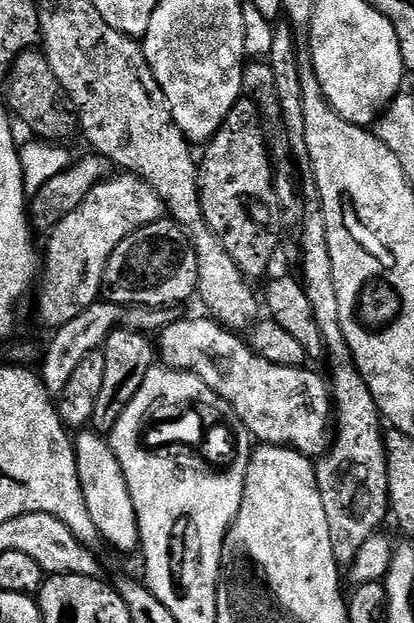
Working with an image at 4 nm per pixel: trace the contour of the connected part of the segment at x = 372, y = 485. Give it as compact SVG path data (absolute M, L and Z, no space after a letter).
M289 25L274 26L274 40L271 44L271 51L268 55L267 62L271 65L271 71L275 73L275 86L279 92L279 105L281 106L280 122L285 123L283 128L284 134L289 140L289 150L292 158L295 160L296 166L299 168L299 175L306 179L305 187L303 183L303 199L305 195L305 228L301 231L301 272L299 272L300 278L305 285L305 292L307 293L307 301L311 301L311 309L315 309L315 322L319 324L319 333L323 333L323 341L325 342L325 349L327 352L327 364L333 370L333 379L331 378L331 394L333 396L333 409L335 412L335 438L332 440L331 446L324 455L320 456L319 462L316 464L317 469L317 484L321 490L321 496L323 497L323 509L327 509L327 525L331 529L331 545L333 546L333 552L337 558L338 564L351 565L355 561L355 557L359 553L359 549L363 549L363 545L368 541L370 537L378 534L382 530L381 526L385 523L385 518L390 518L391 512L389 510L389 474L387 473L387 461L385 460L385 441L383 438L383 420L381 417L380 409L375 405L375 397L371 397L371 389L367 385L367 381L363 381L363 377L359 373L357 363L353 360L353 354L351 349L347 345L347 341L343 337L343 325L339 321L339 293L335 293L335 277L333 276L333 266L331 265L331 253L329 252L329 246L327 245L327 225L325 224L325 214L321 211L321 194L317 192L317 182L313 179L313 165L309 161L309 153L307 151L307 137L305 136L305 122L303 121L303 81L301 80L301 68L303 66L303 60L297 56L297 39L294 28Z

